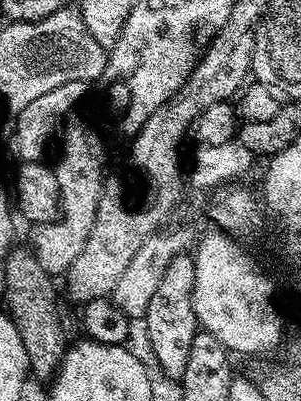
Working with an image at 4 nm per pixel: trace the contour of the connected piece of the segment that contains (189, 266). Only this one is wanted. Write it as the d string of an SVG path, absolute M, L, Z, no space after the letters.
M182 253L176 255L167 265L163 277L159 281L159 289L155 289L155 297L151 297L151 305L147 305L145 319L151 335L155 357L166 376L180 380L187 369L187 355L191 353L191 341L195 341L199 324L193 308L193 290L195 289L195 265L193 255Z

